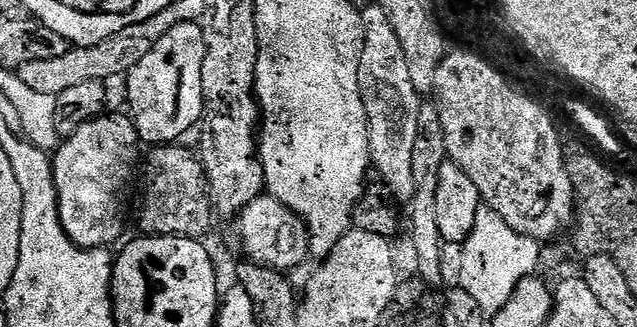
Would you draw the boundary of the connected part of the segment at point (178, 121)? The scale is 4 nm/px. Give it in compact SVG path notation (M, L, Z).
M184 22L172 27L152 47L144 59L126 73L128 113L134 130L147 146L161 147L177 142L202 119L202 84L200 67L204 67L204 35L201 24Z

